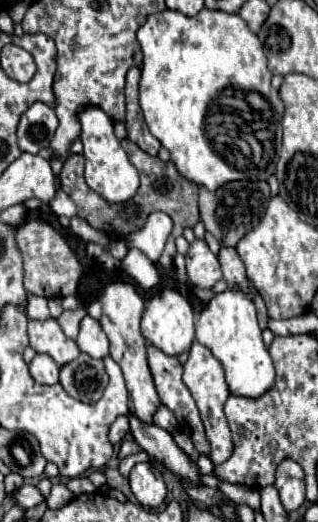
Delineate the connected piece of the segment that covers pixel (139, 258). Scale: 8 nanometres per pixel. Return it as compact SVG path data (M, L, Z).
M130 249L128 255L122 259L122 269L140 285L140 287L154 287L158 283L158 269L150 259L138 251Z

